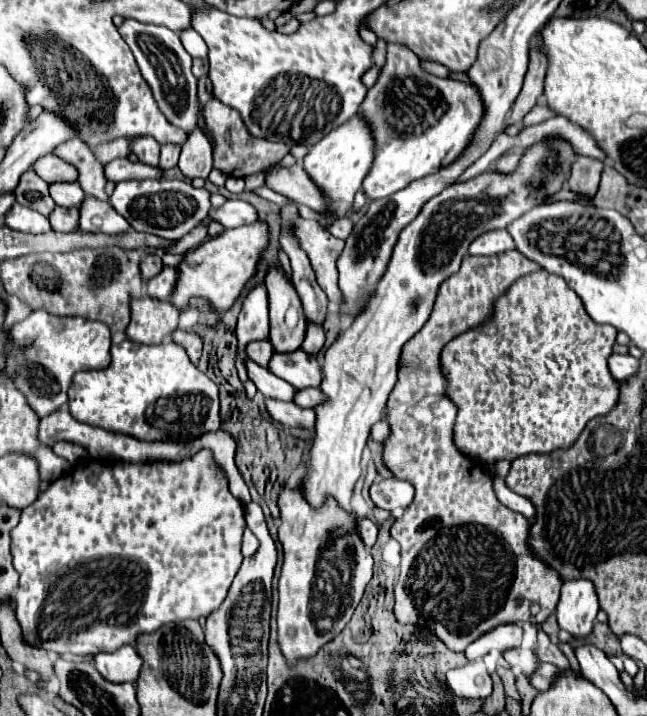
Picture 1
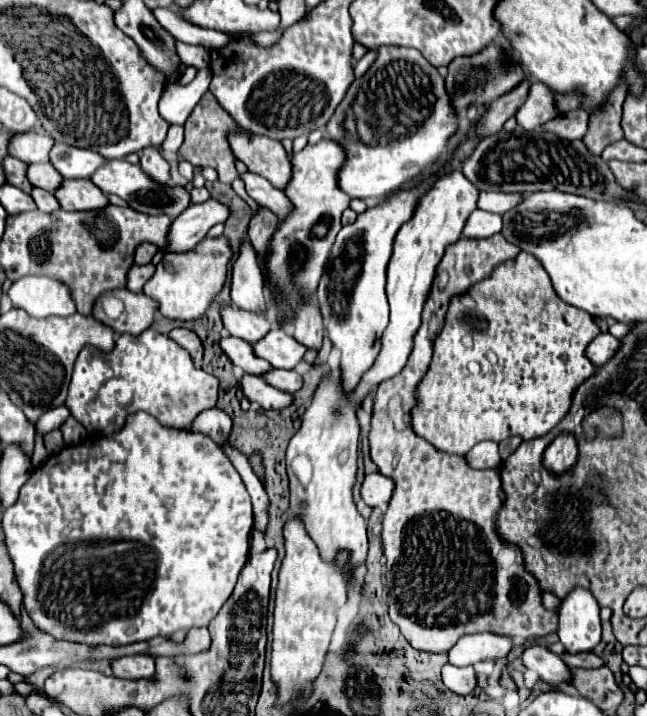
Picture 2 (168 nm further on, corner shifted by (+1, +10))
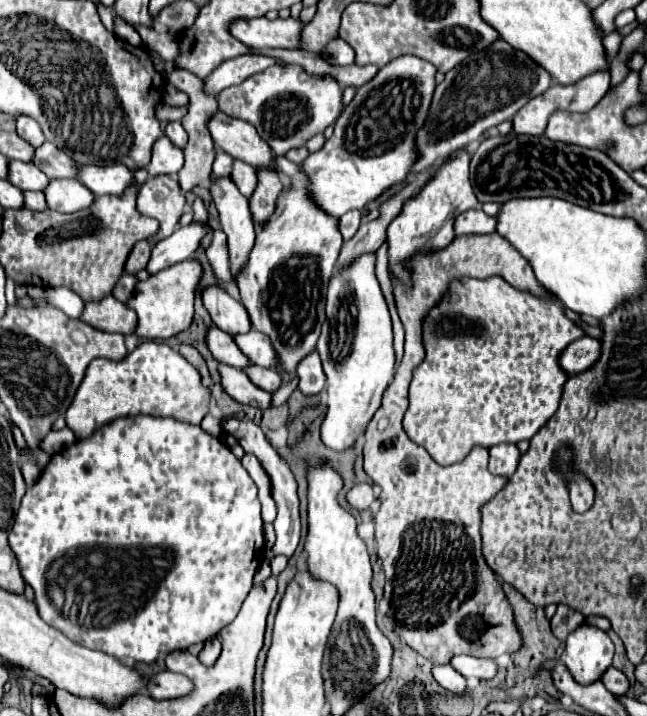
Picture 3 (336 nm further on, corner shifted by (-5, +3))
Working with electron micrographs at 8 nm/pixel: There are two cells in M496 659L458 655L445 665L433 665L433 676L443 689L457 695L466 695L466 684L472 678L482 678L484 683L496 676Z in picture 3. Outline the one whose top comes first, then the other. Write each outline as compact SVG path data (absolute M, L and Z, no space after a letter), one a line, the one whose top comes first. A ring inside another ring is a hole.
M458 655L453 658L449 664L469 681L472 681L472 678L482 678L484 683L487 683L490 679L494 678L497 674L496 672L498 672L496 659Z
M451 664L433 665L433 676L443 689L457 695L466 695L466 684L469 680L456 671Z

